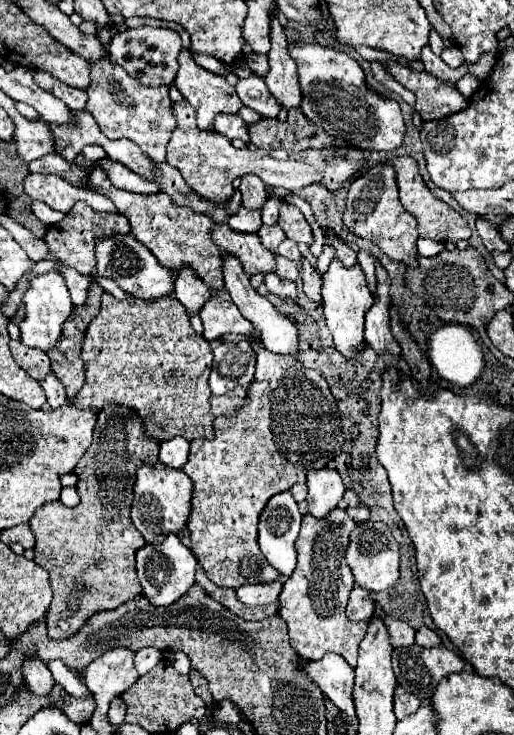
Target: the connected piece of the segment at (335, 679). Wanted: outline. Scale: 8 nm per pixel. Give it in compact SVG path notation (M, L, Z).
M327 654L319 662L305 662L303 664L307 674L313 682L319 684L319 688L325 692L325 696L341 708L347 716L355 716L355 704L353 704L353 678L355 670L349 668L343 656L339 654Z

